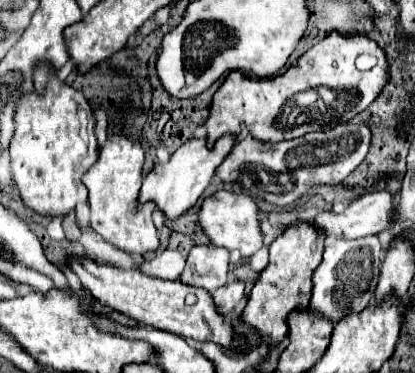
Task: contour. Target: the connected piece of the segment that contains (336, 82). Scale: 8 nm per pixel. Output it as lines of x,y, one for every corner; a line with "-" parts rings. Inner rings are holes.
331,32
325,40
309,48
299,58
299,64
293,64
287,72
279,76
251,78
243,72
231,72
225,78
223,86
213,96
211,116
205,120
207,138
213,144
217,138
225,134
239,136
243,130
247,130
253,138
259,138
263,142
281,142
305,136
307,132
315,130
331,130
337,124
347,122
355,114
363,112
381,94
387,82
389,82
389,62
385,50
377,42
369,40
361,32
357,34
-
363,52
369,52
377,58
377,64
367,72
361,72
355,66
355,60
-
317,88
335,90
337,100
315,100
307,104
295,102
297,94

